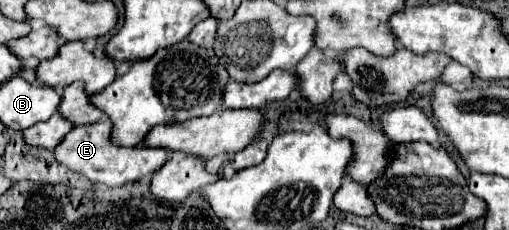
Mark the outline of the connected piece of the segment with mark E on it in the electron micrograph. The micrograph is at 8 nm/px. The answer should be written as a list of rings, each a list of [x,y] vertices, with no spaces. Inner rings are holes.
[[[108,122],[76,126],[54,148],[54,158],[62,166],[82,174],[90,182],[100,182],[106,186],[122,186],[122,184],[134,182],[142,176],[152,176],[164,164],[166,156],[168,156],[168,150],[112,146],[112,142],[108,142]]]

